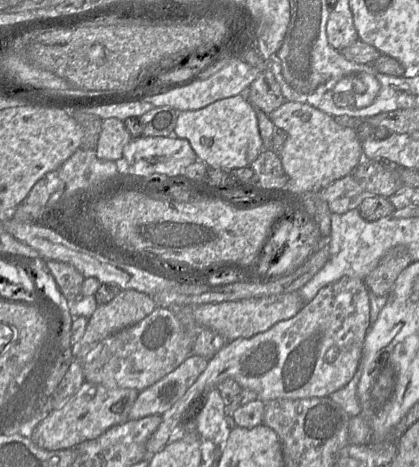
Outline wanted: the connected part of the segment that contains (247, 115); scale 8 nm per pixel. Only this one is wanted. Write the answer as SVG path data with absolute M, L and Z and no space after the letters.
M246 94L215 101L199 110L180 111L173 133L178 138L187 139L198 159L208 167L226 171L250 166L264 150L256 110Z

